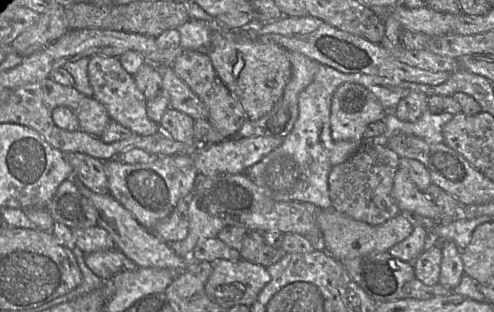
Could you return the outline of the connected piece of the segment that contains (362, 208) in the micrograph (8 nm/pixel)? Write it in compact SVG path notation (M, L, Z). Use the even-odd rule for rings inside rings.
M371 140L361 147L345 162L332 167L329 174L329 195L332 208L358 221L369 225L381 225L401 213L393 196L393 180L399 169L400 157L387 146L374 144Z

